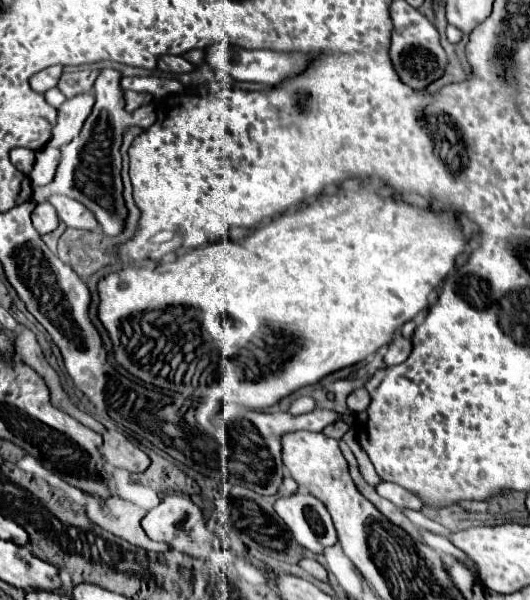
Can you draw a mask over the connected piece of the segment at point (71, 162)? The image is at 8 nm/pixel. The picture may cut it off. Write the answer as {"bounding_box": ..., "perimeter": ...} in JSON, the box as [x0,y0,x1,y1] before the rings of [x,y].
{"bounding_box":[33,69,157,237],"perimeter":[[[103,69],[99,77],[95,79],[93,91],[95,91],[95,105],[91,115],[87,117],[83,131],[79,133],[79,139],[67,143],[67,147],[61,147],[63,159],[57,167],[57,175],[49,185],[43,187],[33,187],[33,199],[37,203],[45,201],[53,193],[67,195],[71,199],[77,199],[85,203],[99,225],[103,227],[103,233],[113,237],[123,229],[123,219],[127,217],[127,207],[123,201],[123,185],[121,185],[121,139],[123,131],[127,127],[138,126],[147,129],[157,120],[155,107],[149,103],[135,111],[125,111],[125,101],[123,101],[123,91],[119,87],[121,73],[115,69]]]}

